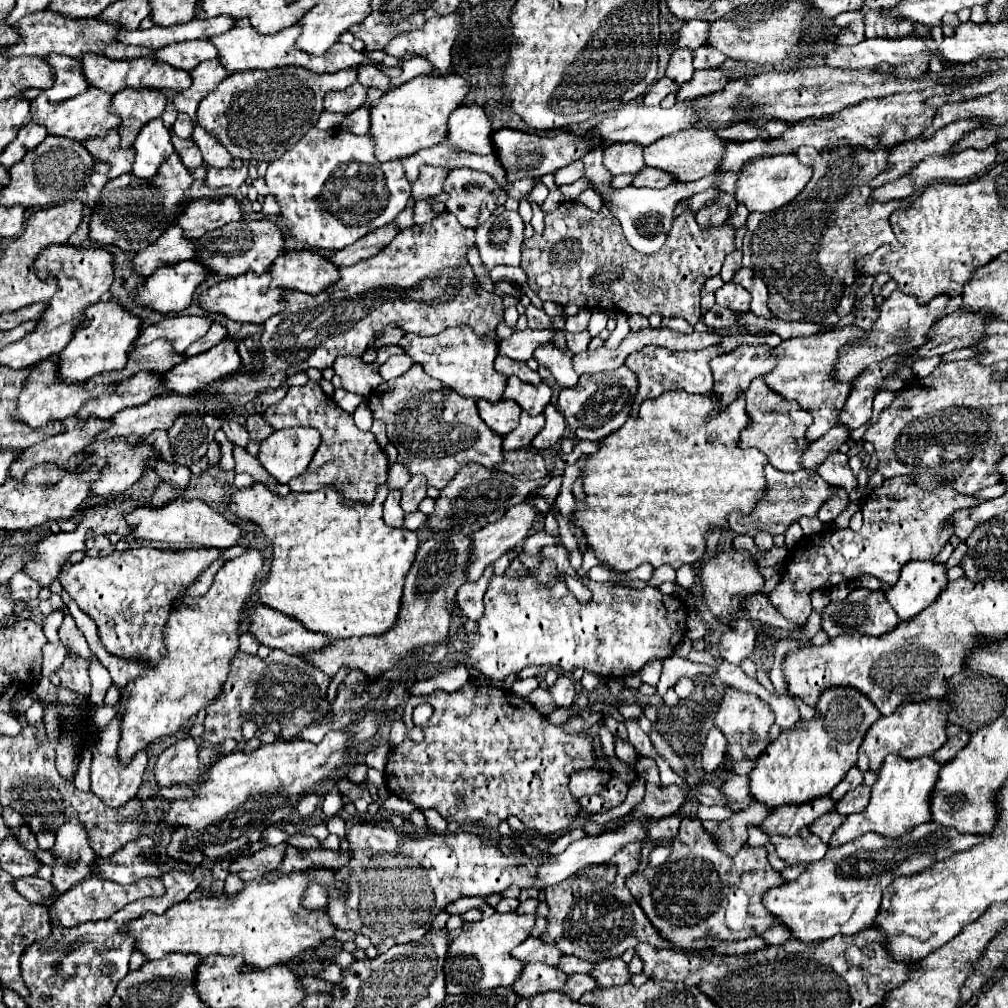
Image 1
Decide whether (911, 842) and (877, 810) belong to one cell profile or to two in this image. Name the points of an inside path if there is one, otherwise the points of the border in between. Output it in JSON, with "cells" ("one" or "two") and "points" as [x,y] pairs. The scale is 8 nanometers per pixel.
{"cells":"two","points":[[829,846],[839,847],[840,845],[845,845],[869,832],[876,832],[877,834],[890,837],[901,837],[915,826],[929,823],[933,820]]}

